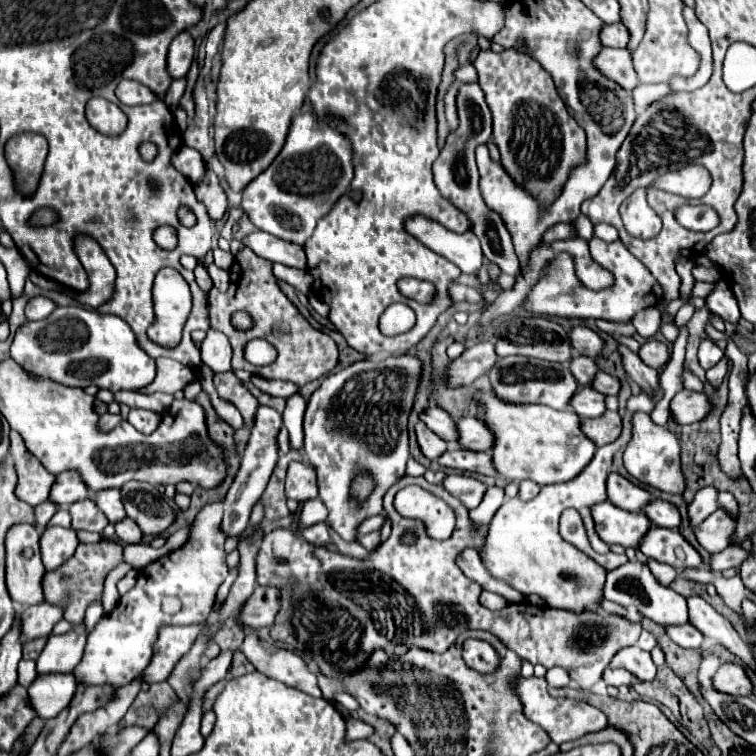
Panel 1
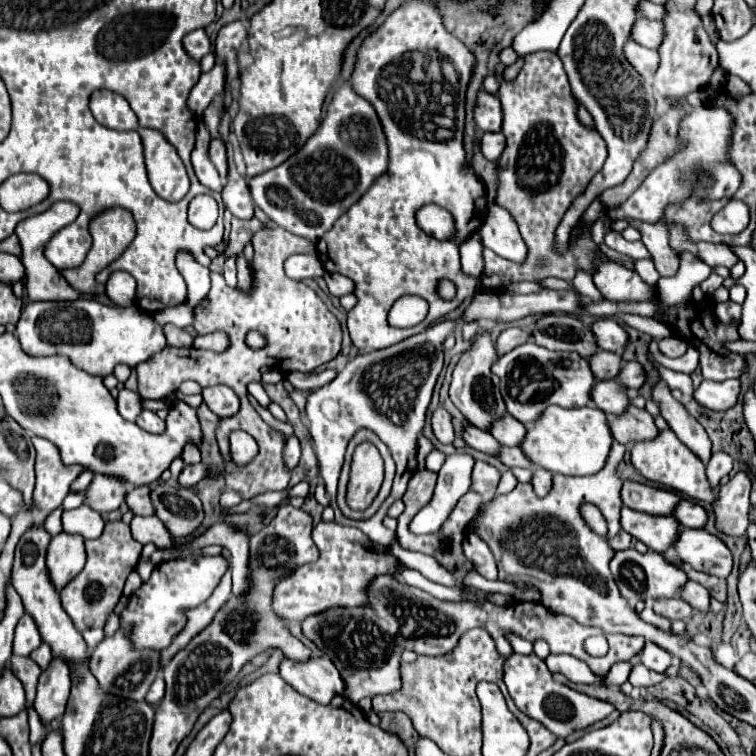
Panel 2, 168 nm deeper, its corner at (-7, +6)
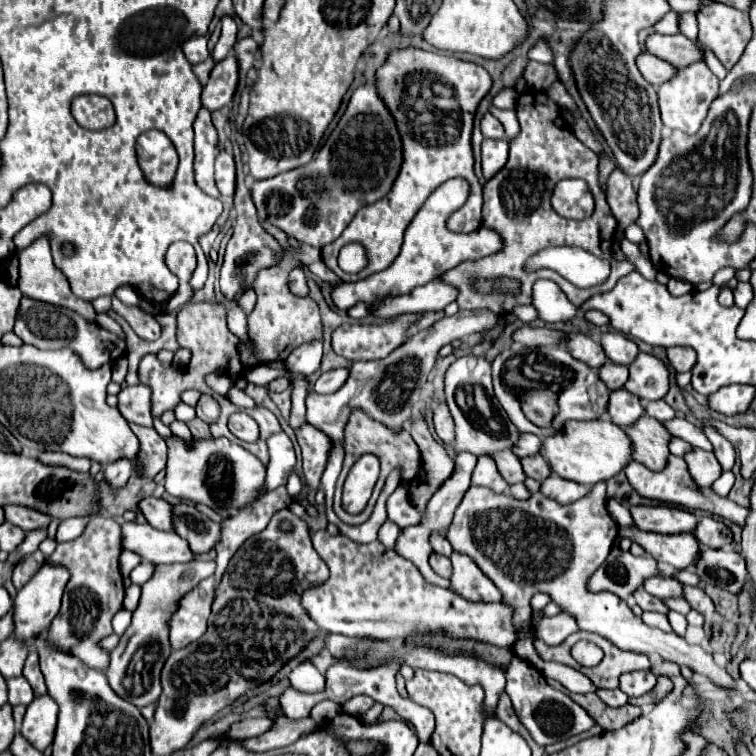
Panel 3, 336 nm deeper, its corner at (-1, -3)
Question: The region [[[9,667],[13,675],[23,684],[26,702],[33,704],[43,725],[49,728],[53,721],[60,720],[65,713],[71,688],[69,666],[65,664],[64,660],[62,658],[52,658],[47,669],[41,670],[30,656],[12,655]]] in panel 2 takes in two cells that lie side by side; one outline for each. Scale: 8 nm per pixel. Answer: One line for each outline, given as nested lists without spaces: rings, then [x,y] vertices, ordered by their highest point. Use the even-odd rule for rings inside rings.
[[[12,655],[9,667],[13,675],[15,675],[15,677],[21,681],[21,684],[23,684],[26,702],[32,704],[36,697],[38,679],[39,676],[41,676],[42,670],[30,656]]]
[[[52,658],[47,669],[39,676],[36,697],[32,703],[46,728],[65,713],[70,695],[71,680],[69,666],[62,658]]]

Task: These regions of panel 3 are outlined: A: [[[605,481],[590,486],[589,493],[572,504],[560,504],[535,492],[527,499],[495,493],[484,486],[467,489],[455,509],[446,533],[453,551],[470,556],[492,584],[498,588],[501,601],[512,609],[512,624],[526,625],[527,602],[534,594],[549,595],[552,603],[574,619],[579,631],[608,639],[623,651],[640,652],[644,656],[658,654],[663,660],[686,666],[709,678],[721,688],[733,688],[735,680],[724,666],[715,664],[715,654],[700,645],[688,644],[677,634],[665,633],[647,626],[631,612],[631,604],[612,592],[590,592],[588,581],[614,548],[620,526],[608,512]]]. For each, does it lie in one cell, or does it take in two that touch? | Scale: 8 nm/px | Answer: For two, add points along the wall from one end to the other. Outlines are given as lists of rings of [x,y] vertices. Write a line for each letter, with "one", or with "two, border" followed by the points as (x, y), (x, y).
A: one

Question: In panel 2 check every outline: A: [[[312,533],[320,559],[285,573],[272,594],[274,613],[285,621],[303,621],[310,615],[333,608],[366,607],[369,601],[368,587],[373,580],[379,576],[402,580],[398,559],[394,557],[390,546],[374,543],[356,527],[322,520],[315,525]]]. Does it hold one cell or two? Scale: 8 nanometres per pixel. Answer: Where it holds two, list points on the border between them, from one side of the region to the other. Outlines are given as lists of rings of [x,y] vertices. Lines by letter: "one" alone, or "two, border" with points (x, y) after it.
A: one

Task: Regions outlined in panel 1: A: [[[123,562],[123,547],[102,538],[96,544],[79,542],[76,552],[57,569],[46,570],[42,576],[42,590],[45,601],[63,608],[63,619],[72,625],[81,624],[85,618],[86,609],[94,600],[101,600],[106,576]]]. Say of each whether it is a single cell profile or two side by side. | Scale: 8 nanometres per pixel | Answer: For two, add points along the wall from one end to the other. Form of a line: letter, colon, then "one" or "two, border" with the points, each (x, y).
A: one

